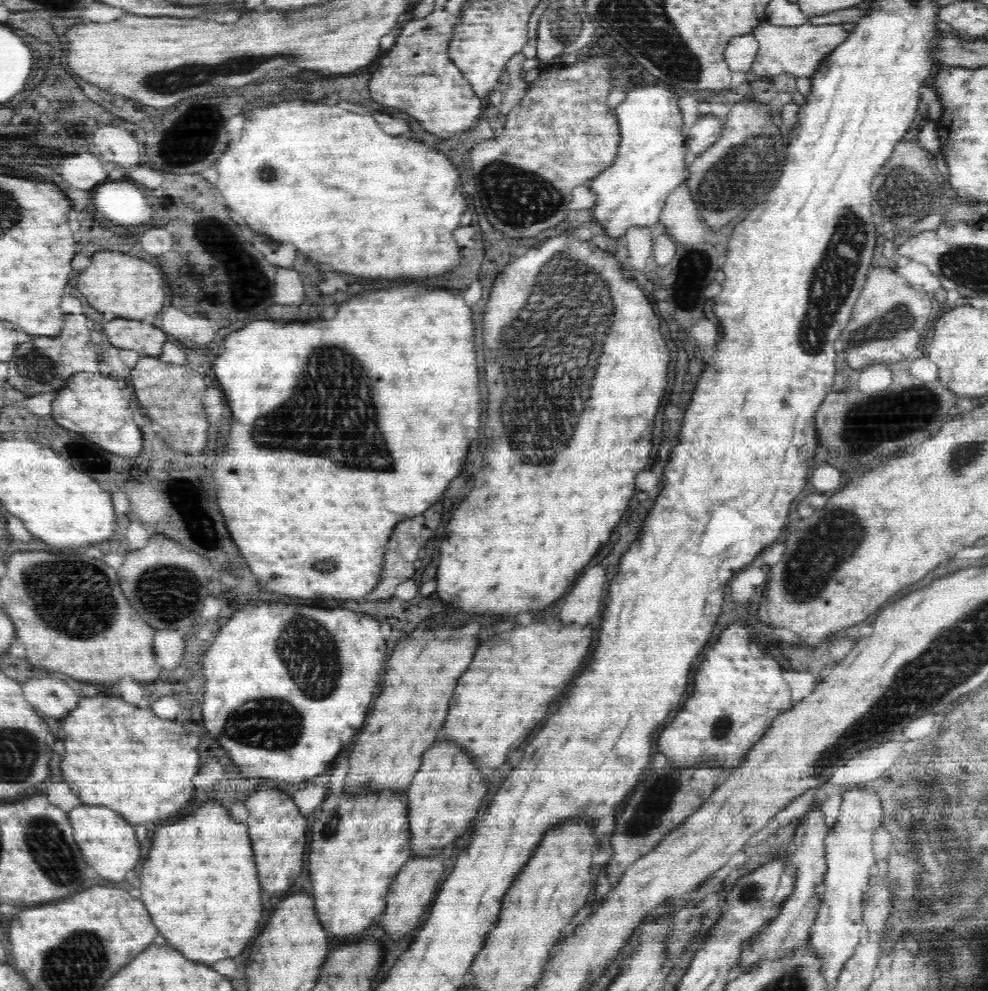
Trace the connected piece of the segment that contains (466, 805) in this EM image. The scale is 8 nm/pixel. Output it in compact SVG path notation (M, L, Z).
M434 744L424 754L422 766L408 788L410 832L414 834L410 840L412 854L438 854L438 850L456 842L470 826L470 820L476 816L484 796L486 786L482 784L480 770L472 766L468 754L458 750L454 744Z

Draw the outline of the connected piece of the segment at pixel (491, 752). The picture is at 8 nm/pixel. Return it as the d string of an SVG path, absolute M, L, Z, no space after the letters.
M558 622L550 624L528 624L528 626L516 626L512 632L504 632L500 636L494 636L492 640L486 640L466 674L462 674L458 688L454 690L454 700L450 702L450 714L442 728L442 738L454 738L458 746L465 746L478 758L478 766L490 766L498 768L506 762L506 756L516 750L528 734L542 722L542 718L548 714L552 700L558 696L558 692L564 692L570 680L574 680L580 672L580 666L584 664L584 658L590 652L592 644L592 628L584 626L558 626Z

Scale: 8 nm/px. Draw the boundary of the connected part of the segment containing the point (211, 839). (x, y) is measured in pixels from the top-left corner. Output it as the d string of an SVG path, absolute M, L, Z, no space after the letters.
M218 802L204 804L190 816L170 826L162 826L156 832L152 852L140 872L140 890L160 934L170 946L182 950L182 954L194 962L206 962L210 966L218 960L238 956L260 928L262 892L248 840L248 828L236 824Z

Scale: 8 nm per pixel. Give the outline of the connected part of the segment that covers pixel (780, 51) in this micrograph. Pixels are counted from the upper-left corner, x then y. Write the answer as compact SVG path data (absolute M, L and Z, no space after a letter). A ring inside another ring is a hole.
M767 20L760 22L752 33L759 42L759 50L751 70L759 76L772 78L780 73L811 78L825 64L829 54L849 37L848 32L842 28L841 24L812 25L804 23L797 27L787 27L769 23Z

